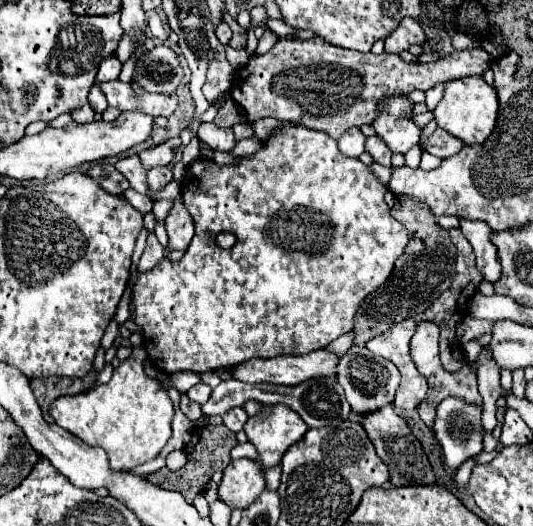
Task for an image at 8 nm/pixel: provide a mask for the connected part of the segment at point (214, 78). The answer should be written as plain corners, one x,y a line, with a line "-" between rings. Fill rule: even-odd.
220,46
218,52
216,52
216,56
214,56
214,60
212,60
212,64
208,66
206,84
202,88
206,100
214,102
222,92
226,92
232,86
232,78
234,78
234,68
226,60
224,46

